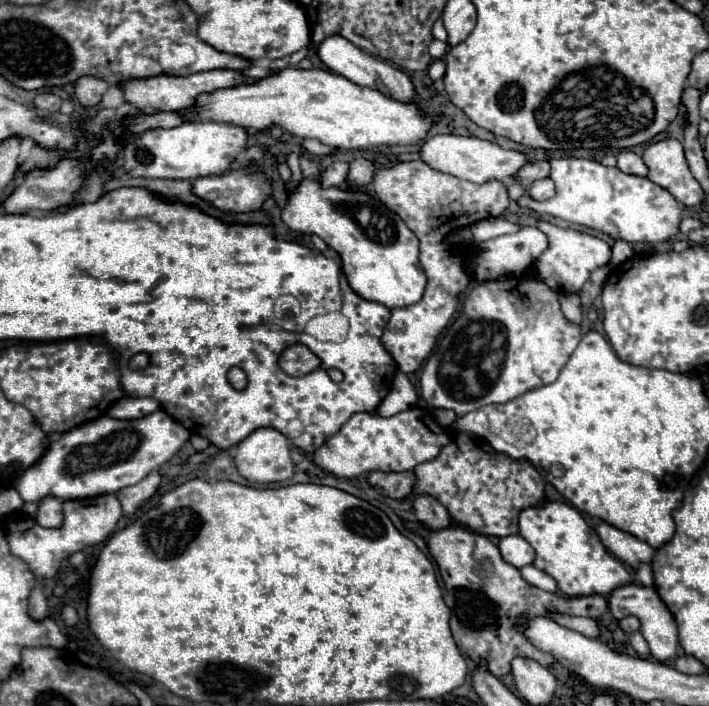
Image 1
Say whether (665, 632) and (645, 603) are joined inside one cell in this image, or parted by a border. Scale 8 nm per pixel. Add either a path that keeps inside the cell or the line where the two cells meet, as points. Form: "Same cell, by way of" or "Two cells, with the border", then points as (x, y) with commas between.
Same cell, by way of (655, 617)

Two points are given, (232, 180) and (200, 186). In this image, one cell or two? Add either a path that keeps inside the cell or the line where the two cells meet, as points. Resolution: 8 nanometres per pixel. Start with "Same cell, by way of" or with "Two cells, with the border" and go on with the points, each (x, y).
Same cell, by way of (216, 183)

